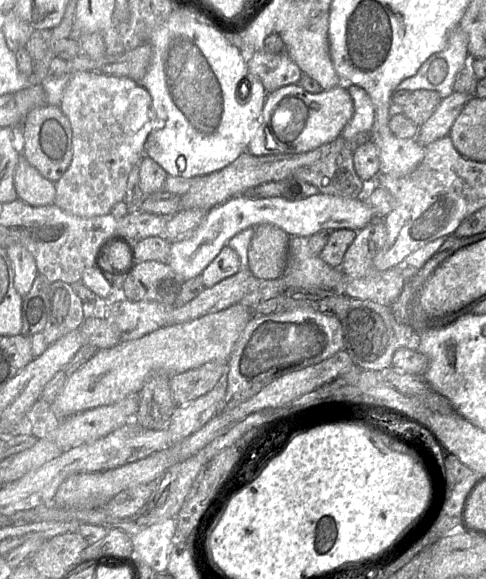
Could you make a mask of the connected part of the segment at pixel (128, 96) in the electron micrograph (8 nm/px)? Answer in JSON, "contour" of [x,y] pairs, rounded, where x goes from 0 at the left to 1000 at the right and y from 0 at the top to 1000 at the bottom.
{"contour":[[[193,123],[146,124],[123,187],[146,214],[150,271],[136,297],[113,314],[111,354],[142,370],[183,377],[228,368],[233,354],[257,344],[265,299],[298,268],[298,245],[313,223],[309,185],[305,157],[267,135]]]}

